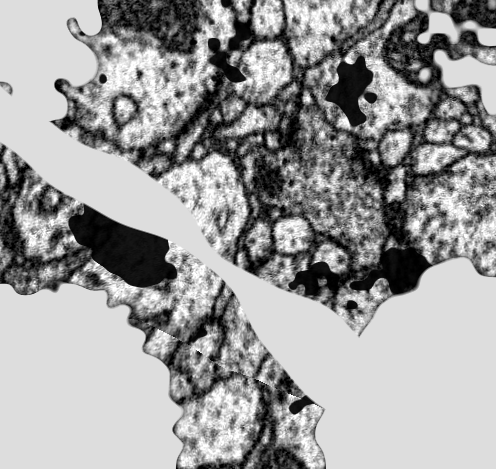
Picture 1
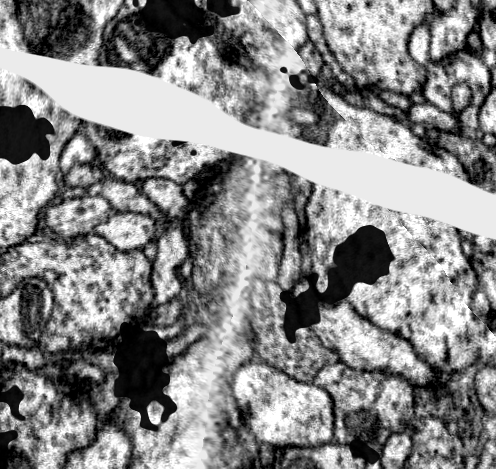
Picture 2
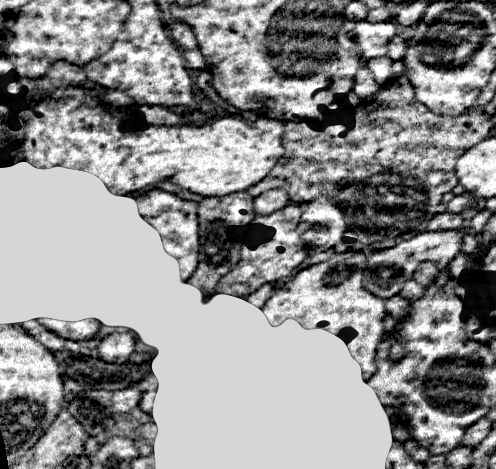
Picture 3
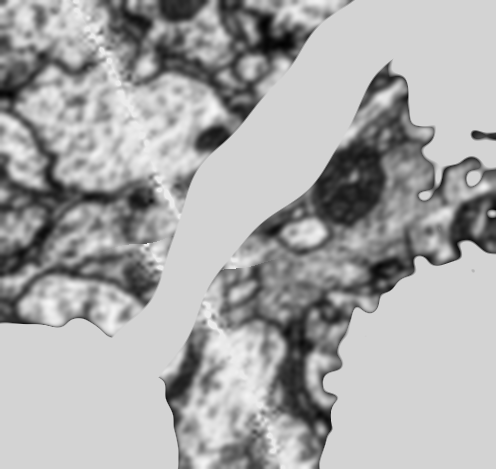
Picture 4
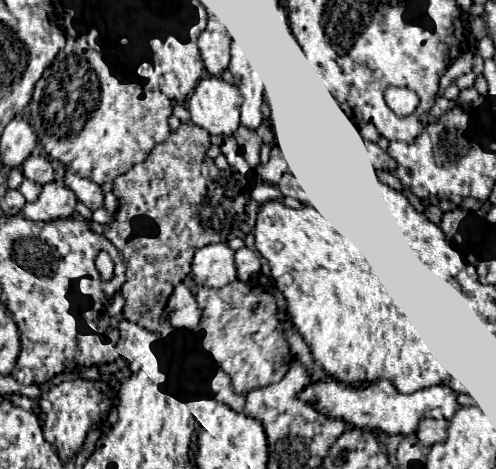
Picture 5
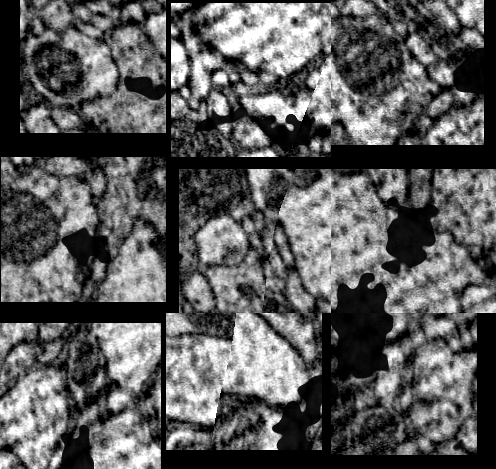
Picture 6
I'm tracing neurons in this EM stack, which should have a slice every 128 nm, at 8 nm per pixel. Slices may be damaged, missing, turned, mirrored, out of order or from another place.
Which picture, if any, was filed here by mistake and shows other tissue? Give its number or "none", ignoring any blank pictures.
none

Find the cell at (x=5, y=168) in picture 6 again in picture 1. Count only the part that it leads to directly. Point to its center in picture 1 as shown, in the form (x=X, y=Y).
(x=474, y=139)

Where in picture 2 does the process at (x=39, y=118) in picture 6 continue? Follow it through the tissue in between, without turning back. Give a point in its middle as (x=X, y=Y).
(x=132, y=231)

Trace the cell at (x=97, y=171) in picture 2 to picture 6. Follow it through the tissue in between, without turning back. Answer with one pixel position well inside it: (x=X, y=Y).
(x=67, y=118)

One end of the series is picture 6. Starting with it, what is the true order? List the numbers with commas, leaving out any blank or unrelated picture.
6, 3, 4, 5, 1, 2

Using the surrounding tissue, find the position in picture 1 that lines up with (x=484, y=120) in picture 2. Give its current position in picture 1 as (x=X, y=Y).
(x=24, y=242)

